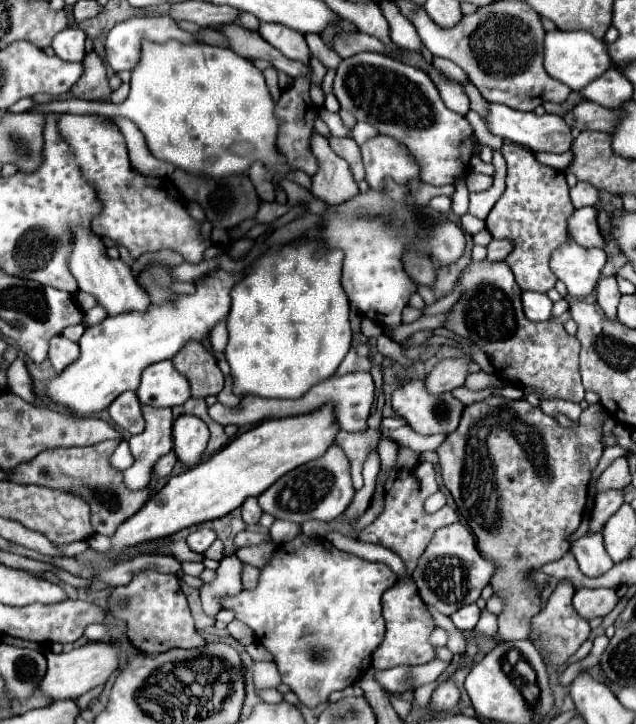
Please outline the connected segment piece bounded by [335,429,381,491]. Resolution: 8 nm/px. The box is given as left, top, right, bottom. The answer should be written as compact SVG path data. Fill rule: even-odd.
M365 429L361 433L347 433L347 431L337 433L335 441L347 453L347 457L351 461L351 476L356 491L364 485L363 475L361 475L363 463L367 461L371 451L377 451L379 439L381 439L381 435L375 429Z

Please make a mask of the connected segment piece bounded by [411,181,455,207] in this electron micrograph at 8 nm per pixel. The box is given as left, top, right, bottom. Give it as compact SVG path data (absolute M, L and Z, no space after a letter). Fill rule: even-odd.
M411 181L411 191L413 193L415 204L425 207L435 196L447 195L447 197L451 197L451 195L453 195L453 191L455 191L455 187L453 187L453 185L435 187L423 183L423 181Z

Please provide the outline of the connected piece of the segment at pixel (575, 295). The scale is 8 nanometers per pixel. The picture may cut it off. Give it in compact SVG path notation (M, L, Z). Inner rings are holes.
M573 241L561 245L551 257L551 271L567 285L571 299L583 299L595 289L603 265L603 249L585 249Z

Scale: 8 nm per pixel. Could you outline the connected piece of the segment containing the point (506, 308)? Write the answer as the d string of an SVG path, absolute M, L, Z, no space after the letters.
M503 261L469 263L461 273L461 289L463 295L457 305L453 305L445 327L479 345L487 353L497 379L507 385L531 387L537 391L539 399L583 401L585 389L579 375L579 339L569 335L559 319L533 323L523 315L521 289Z

